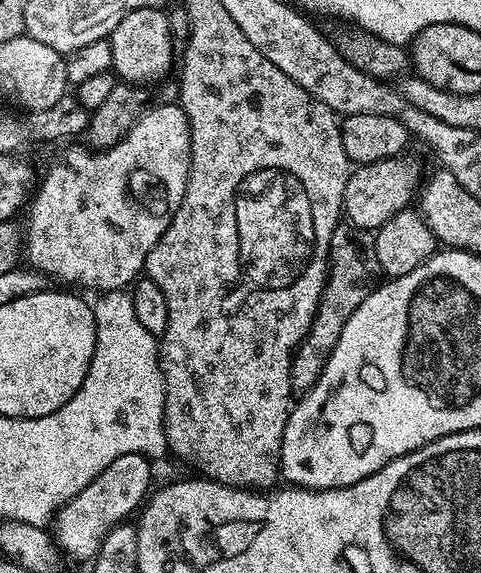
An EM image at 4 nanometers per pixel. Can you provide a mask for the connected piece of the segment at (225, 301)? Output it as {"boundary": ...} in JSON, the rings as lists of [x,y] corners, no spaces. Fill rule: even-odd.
{"boundary":[[[194,16],[194,21],[188,24],[190,31],[190,41],[186,44],[186,53],[181,53],[180,66],[186,70],[186,103],[181,105],[183,111],[190,108],[187,114],[188,122],[194,120],[194,127],[190,129],[191,134],[191,150],[190,150],[190,173],[184,179],[186,189],[181,189],[182,200],[177,208],[173,211],[173,216],[167,228],[162,230],[162,237],[156,242],[156,246],[152,251],[145,253],[144,269],[145,275],[156,282],[156,286],[160,286],[160,290],[164,294],[164,302],[168,302],[168,326],[160,337],[160,371],[164,377],[164,399],[162,401],[162,422],[166,430],[166,442],[171,453],[175,452],[180,459],[186,464],[191,464],[195,468],[195,473],[201,474],[207,480],[215,480],[218,484],[229,484],[231,488],[249,488],[251,490],[270,490],[279,483],[280,480],[280,449],[282,446],[282,431],[286,425],[286,418],[290,414],[292,407],[292,399],[290,400],[290,376],[292,377],[292,353],[290,353],[290,344],[286,344],[286,332],[278,332],[278,328],[282,328],[282,316],[286,316],[286,291],[292,283],[295,283],[298,277],[303,275],[304,269],[307,267],[306,259],[310,256],[310,247],[316,240],[314,230],[314,222],[312,218],[312,200],[309,197],[309,187],[314,181],[318,180],[318,176],[322,176],[322,172],[328,172],[327,164],[329,160],[338,160],[338,156],[342,156],[342,137],[340,135],[340,120],[336,113],[328,106],[321,104],[320,101],[313,99],[308,93],[302,91],[301,87],[294,81],[286,77],[276,68],[263,59],[263,56],[257,52],[256,46],[252,44],[244,36],[238,28],[236,22],[230,18],[229,20],[214,20],[214,16]]]}

